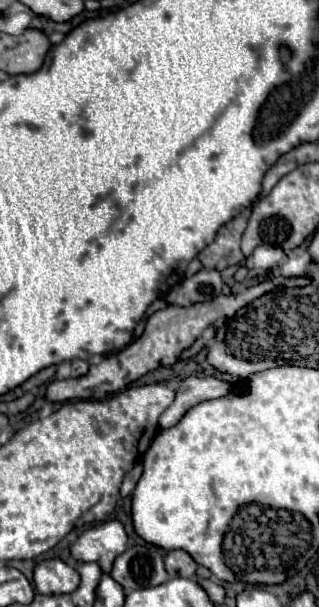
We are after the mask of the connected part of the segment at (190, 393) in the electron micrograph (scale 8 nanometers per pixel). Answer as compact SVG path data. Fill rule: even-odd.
M187 377L181 381L181 387L177 389L175 401L163 411L159 417L159 427L169 429L191 409L193 405L207 401L207 399L219 399L229 393L229 385L223 383L217 377Z

